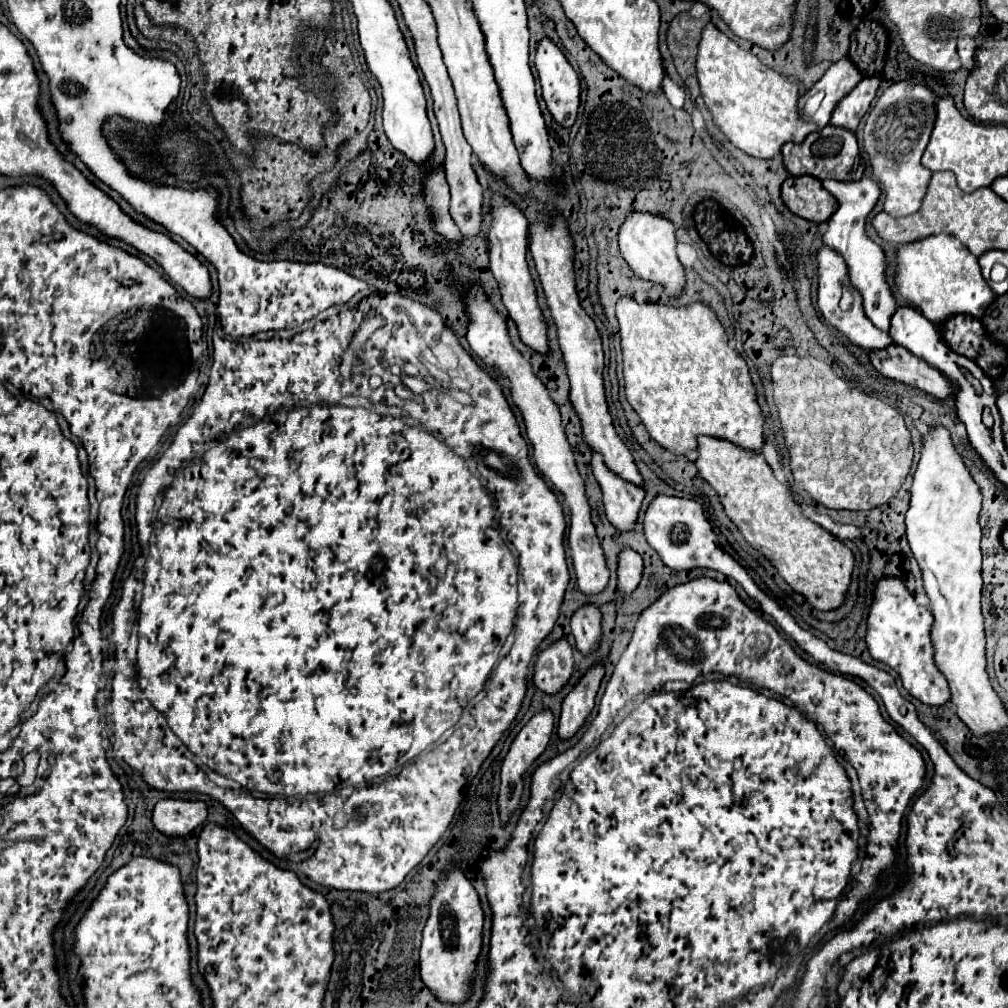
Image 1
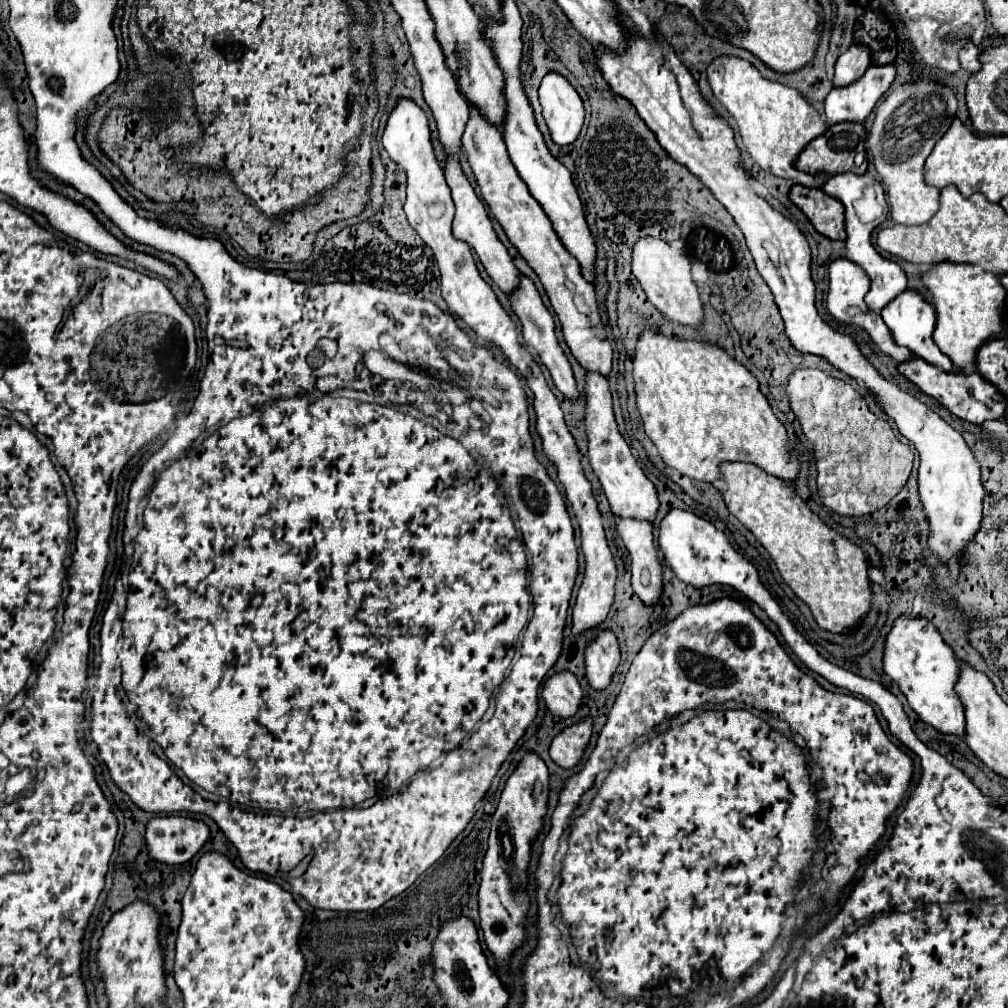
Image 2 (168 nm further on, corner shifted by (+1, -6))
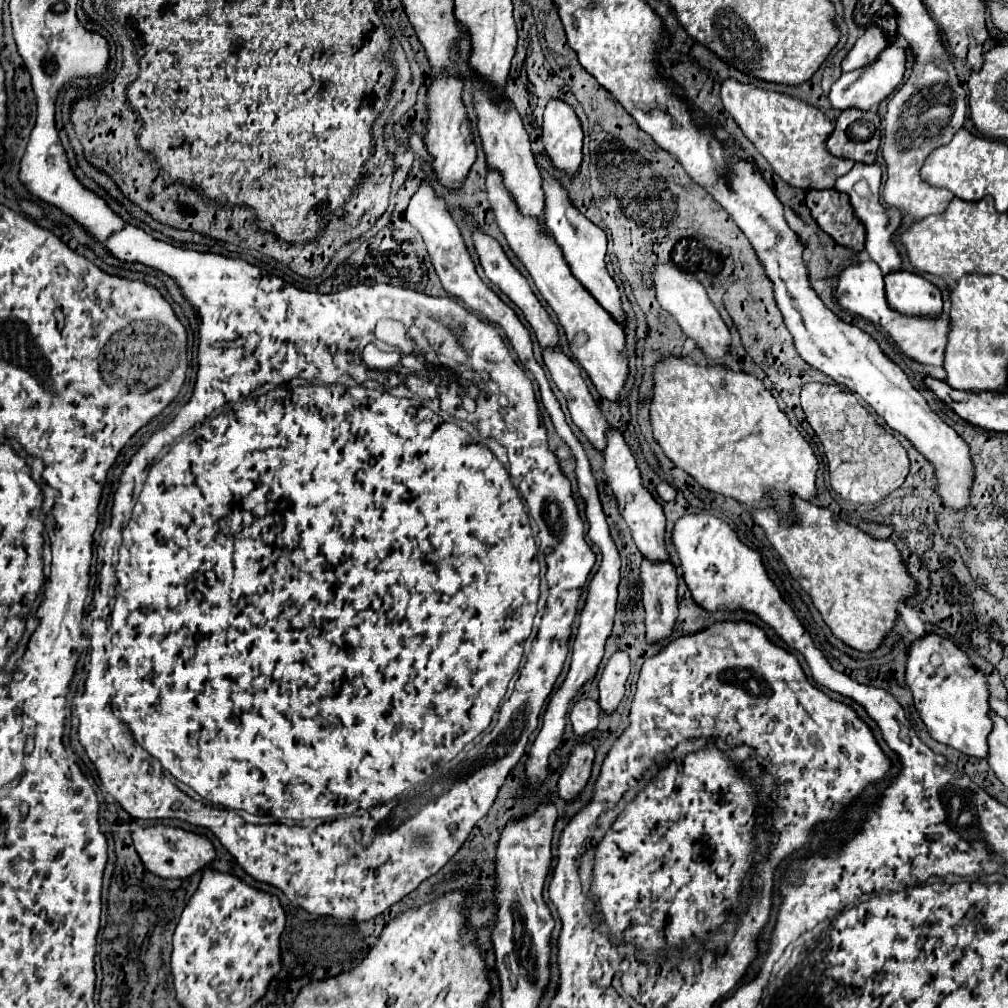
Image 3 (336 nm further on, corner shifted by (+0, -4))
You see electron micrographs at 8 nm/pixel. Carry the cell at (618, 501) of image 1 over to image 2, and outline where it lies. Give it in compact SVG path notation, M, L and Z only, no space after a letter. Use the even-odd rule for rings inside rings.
M615 516L615 526L631 556L633 590L645 604L655 604L661 596L661 564L653 546L653 528L645 520Z

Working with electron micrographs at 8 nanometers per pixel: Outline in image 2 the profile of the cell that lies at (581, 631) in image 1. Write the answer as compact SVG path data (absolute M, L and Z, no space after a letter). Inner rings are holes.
M599 630L585 646L585 676L595 690L603 690L619 664L619 644L611 630Z

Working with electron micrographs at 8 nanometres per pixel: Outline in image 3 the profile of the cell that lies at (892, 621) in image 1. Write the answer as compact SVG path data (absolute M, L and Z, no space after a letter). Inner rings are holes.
M926 634L924 638L918 638L908 654L906 684L914 694L914 706L920 718L936 742L952 746L966 756L988 756L986 738L992 728L988 682L956 644L938 634Z

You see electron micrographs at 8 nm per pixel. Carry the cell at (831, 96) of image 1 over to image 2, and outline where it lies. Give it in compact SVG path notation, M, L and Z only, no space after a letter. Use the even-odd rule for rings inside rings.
M853 44L845 54L841 54L837 58L833 86L843 88L843 86L857 82L861 78L861 74L865 74L865 70L869 68L869 64L871 64L869 62L869 50L865 46Z

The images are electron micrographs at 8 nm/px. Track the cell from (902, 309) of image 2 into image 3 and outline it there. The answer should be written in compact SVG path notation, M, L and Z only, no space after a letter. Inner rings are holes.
M898 270L888 272L884 280L886 280L888 302L900 314L934 316L942 312L942 294L926 278L906 270Z

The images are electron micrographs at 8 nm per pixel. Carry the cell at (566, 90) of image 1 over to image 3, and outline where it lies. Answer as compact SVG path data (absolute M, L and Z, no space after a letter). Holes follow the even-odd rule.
M548 102L544 110L542 142L552 166L574 178L582 164L582 126L566 102Z

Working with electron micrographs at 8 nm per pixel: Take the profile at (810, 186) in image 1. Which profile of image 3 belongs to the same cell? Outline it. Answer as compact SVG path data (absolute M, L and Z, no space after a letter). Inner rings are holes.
M808 190L806 206L810 208L818 226L830 234L838 244L856 252L864 250L866 230L854 216L854 208L846 194L832 190Z

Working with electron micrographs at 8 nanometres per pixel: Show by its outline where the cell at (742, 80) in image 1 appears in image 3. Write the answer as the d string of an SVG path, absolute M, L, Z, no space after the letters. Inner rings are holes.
M728 78L722 84L722 102L726 112L736 120L746 138L768 160L772 170L790 186L802 190L832 188L834 182L850 172L852 160L838 160L826 148L826 140L834 130L834 122L822 110L786 94L768 92L750 84Z

